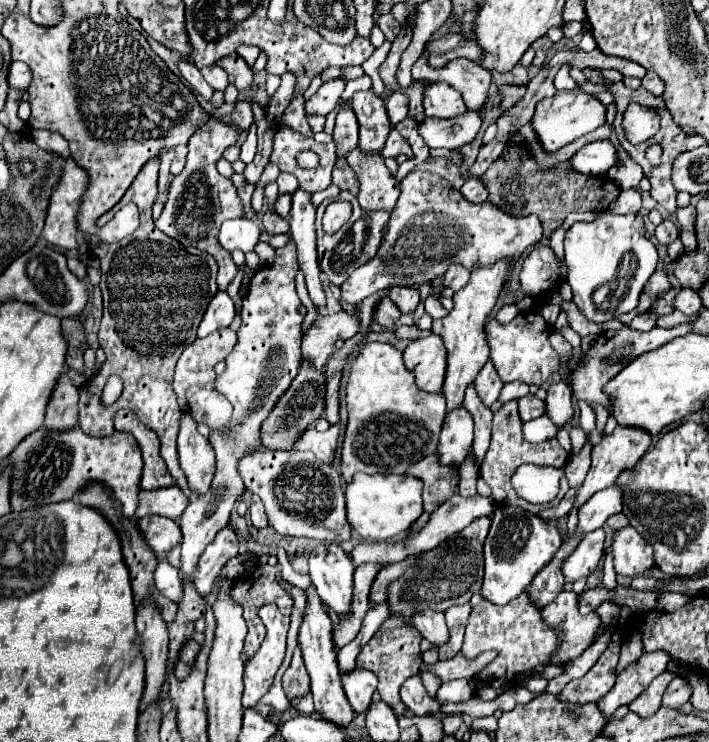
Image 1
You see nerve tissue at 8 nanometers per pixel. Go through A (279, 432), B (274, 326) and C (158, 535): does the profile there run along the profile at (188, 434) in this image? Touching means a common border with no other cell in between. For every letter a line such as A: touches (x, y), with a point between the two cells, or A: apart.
A: apart
B: touches (214, 469)
C: apart

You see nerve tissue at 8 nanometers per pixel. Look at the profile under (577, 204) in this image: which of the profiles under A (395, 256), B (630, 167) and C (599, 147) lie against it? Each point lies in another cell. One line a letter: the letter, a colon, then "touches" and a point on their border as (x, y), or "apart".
A: touches (515, 216)
B: touches (613, 181)
C: touches (584, 174)

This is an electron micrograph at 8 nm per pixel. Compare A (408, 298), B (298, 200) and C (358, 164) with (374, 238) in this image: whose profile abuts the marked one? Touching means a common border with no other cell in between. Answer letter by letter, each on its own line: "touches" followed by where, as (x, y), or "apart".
A: apart
B: touches (316, 244)
C: touches (367, 210)

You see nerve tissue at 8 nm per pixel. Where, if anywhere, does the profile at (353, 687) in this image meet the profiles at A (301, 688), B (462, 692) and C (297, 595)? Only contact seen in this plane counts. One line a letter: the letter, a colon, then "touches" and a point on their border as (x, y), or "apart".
A: apart
B: apart
C: apart

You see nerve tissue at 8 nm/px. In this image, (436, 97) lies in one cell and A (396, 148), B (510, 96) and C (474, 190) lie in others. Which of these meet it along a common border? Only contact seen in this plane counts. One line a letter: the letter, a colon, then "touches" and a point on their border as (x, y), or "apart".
A: apart
B: apart
C: apart

